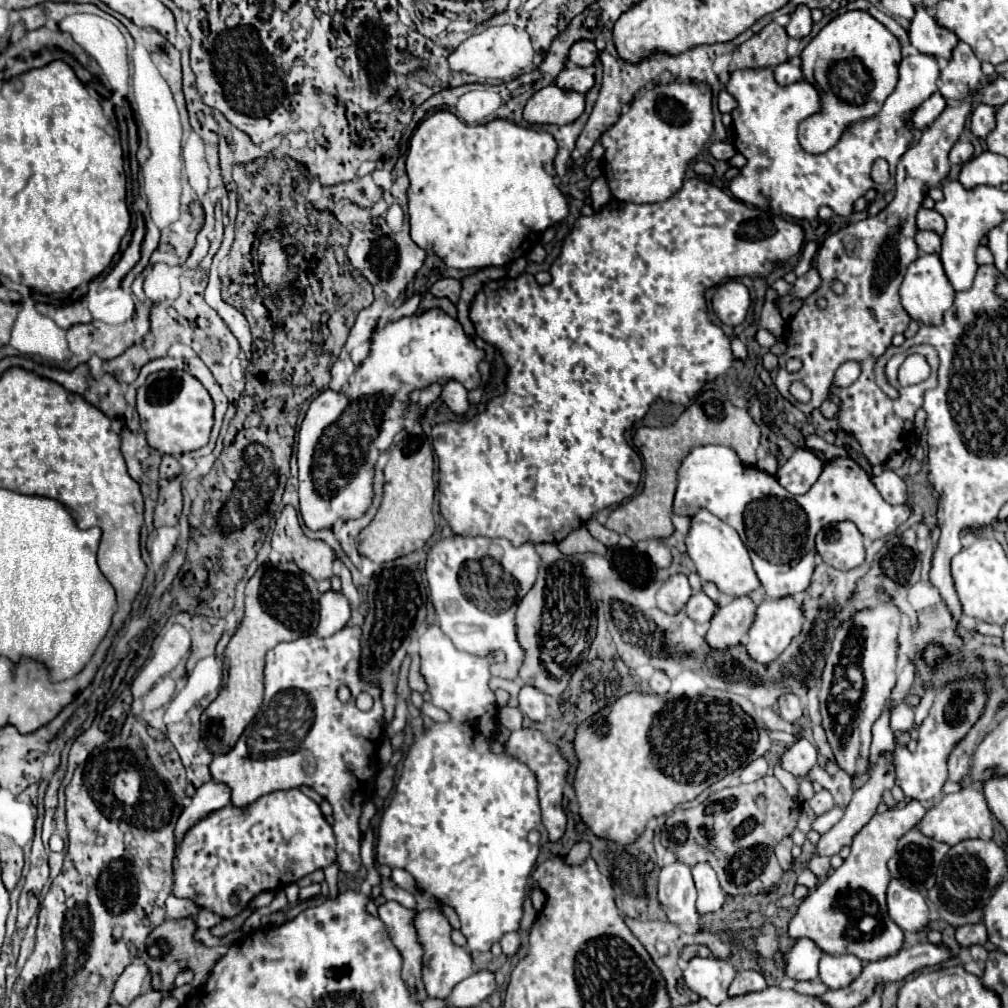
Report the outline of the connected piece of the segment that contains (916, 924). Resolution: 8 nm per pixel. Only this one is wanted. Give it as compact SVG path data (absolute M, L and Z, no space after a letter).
M891 880L889 884L887 906L891 920L903 932L921 932L929 924L929 908L925 898L917 890L903 886L899 880Z

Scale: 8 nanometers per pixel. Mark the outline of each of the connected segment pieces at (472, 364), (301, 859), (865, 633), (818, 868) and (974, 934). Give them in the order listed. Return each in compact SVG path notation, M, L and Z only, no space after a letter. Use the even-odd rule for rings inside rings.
M427 310L421 316L407 316L397 322L387 324L383 330L375 332L371 340L369 356L363 360L361 368L355 372L353 382L347 392L323 390L309 406L305 420L299 428L299 502L301 516L309 530L333 528L337 522L347 522L365 516L373 502L373 470L375 460L393 442L393 436L403 430L403 416L409 406L409 394L415 388L425 388L427 384L445 384L445 380L457 380L467 390L479 386L477 364L483 360L483 350L479 350L471 338L465 336L461 324L447 316L443 310Z
M299 788L293 790L279 790L267 796L261 796L253 806L247 810L227 806L217 810L197 822L183 838L177 854L177 874L175 874L175 888L173 894L177 898L189 898L201 908L207 908L221 918L233 918L241 910L247 908L249 900L263 890L279 890L287 884L301 880L303 876L327 868L335 862L335 836L331 824L321 814L317 802L305 796ZM237 894L237 906L231 904L231 896Z
M879 590L877 604L863 608L853 618L839 624L825 670L821 674L819 704L823 728L837 758L837 766L851 776L869 772L871 726L879 718L883 704L895 686L899 626L899 608L891 604L891 598L885 590Z
M813 854L813 858L809 860L809 866L807 866L807 868L809 868L819 880L825 880L831 864L829 864L829 858L819 858L817 854Z
M979 922L979 924L967 924L967 926L957 928L955 938L957 938L957 942L959 942L961 948L969 948L973 944L985 944L987 942L987 928L985 928L983 922Z

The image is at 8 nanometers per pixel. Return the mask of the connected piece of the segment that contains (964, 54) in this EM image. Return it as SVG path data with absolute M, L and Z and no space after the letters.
M959 42L953 50L953 58L941 68L941 96L945 100L963 100L983 80L981 62L973 54L971 46Z

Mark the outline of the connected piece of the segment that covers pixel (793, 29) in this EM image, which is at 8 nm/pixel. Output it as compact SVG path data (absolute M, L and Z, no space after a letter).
M797 6L797 10L791 14L791 22L785 26L787 34L791 38L805 38L811 32L811 10L807 6Z

